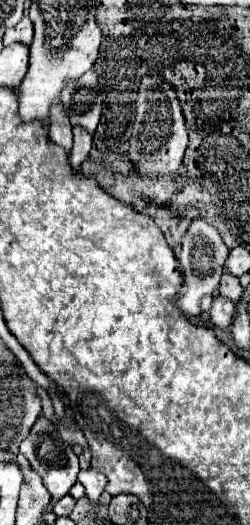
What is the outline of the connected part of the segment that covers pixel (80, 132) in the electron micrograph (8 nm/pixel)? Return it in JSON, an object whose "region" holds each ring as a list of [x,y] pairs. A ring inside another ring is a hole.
{"region":[[[73,128],[73,148],[69,152],[69,160],[71,160],[71,166],[75,170],[79,170],[81,162],[89,156],[91,142],[93,142],[91,132],[87,132],[85,128]]]}

